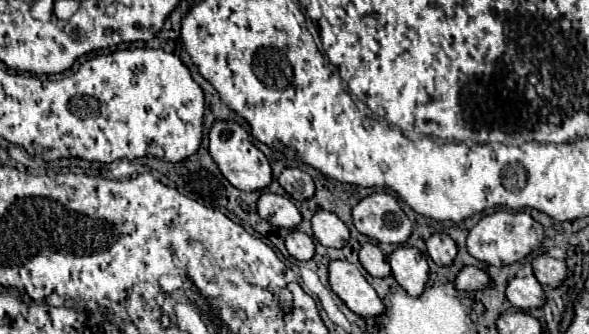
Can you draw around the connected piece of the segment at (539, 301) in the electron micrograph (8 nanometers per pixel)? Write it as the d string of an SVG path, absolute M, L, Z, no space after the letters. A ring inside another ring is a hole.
M534 275L512 277L506 285L506 297L514 307L524 311L544 305L544 291Z

